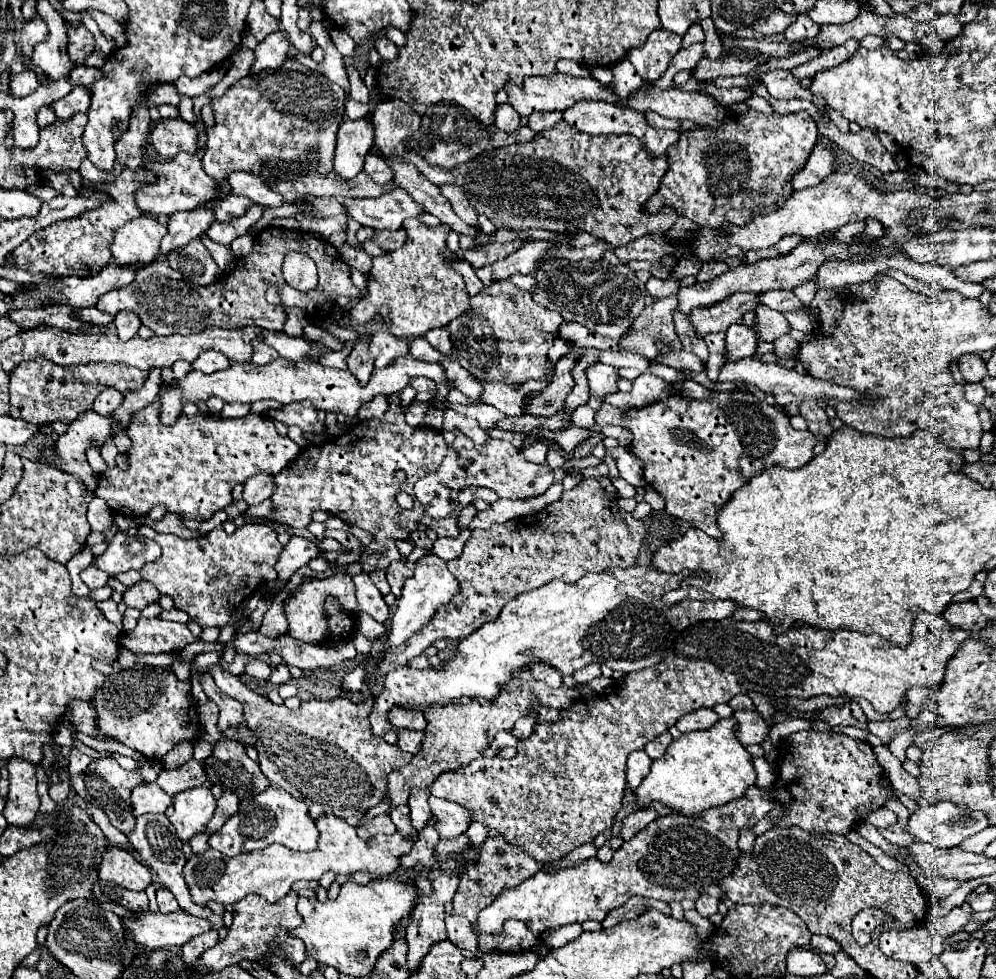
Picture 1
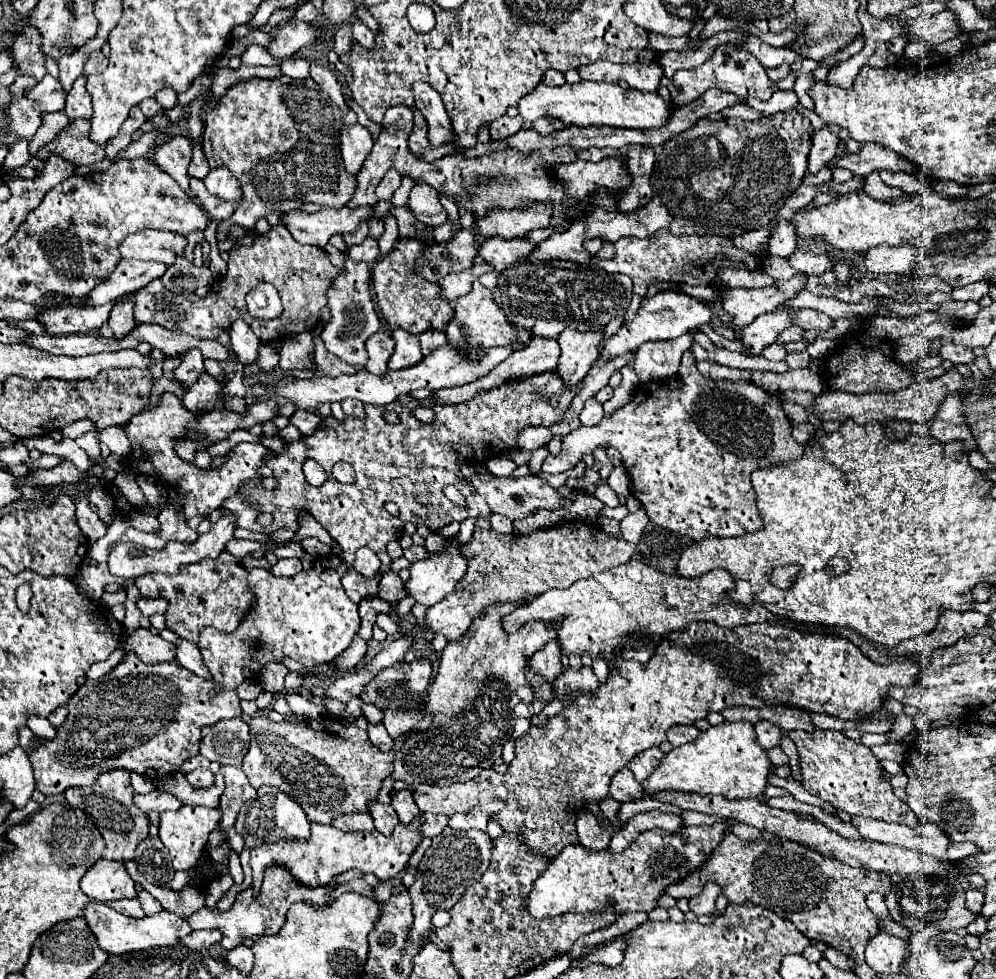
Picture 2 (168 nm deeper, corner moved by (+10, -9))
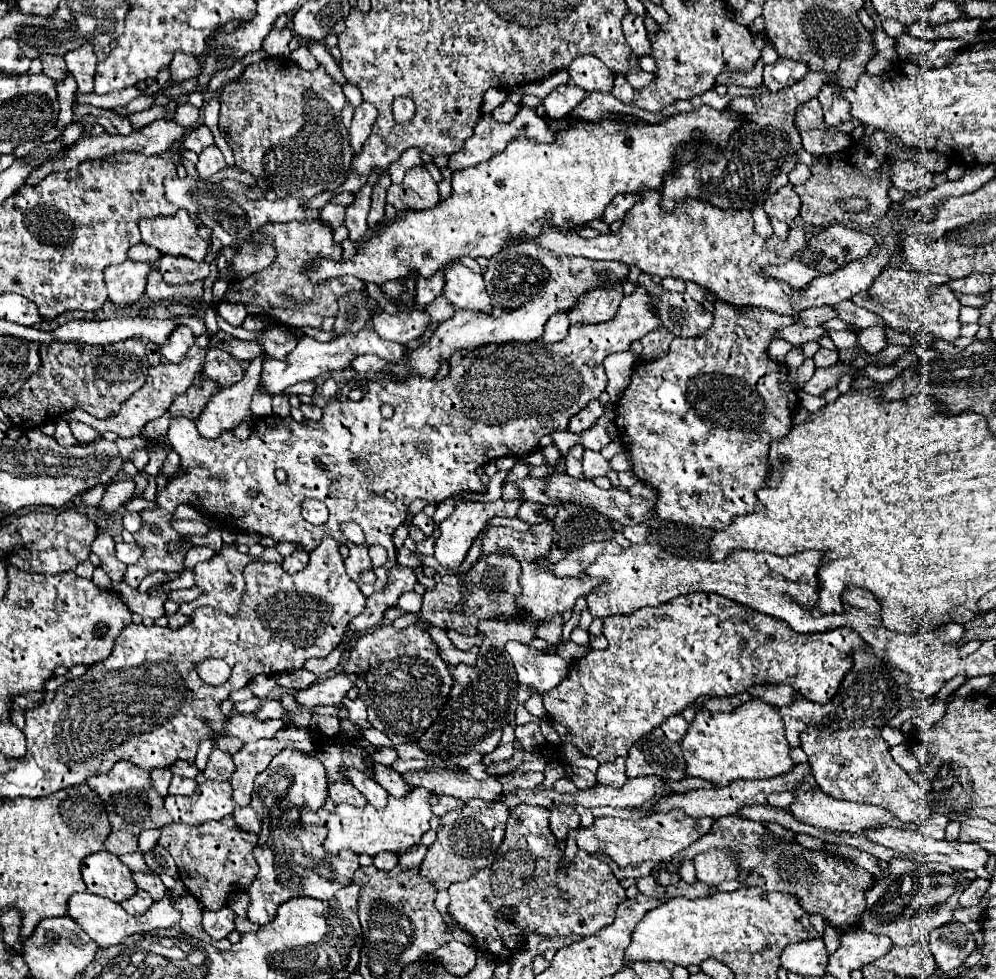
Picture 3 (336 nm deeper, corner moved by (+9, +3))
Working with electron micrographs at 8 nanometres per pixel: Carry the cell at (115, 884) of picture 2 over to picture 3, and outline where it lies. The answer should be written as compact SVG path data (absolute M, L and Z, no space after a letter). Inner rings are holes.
M107 850L89 854L81 864L81 872L87 892L105 896L117 904L137 892L137 886L131 878L131 870Z

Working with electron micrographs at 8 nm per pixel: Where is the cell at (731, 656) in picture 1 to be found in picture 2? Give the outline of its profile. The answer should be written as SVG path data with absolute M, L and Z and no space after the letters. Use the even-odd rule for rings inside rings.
M694 622L694 626L688 626L684 630L678 630L674 634L666 634L666 638L662 640L662 646L658 646L656 650L656 656L652 658L652 662L648 662L646 666L638 664L638 662L618 662L618 670L616 672L610 672L608 680L604 684L598 686L598 692L596 696L598 698L580 698L576 704L568 706L566 710L562 710L560 714L556 716L550 716L546 720L544 726L530 726L528 734L524 734L516 746L514 746L514 752L516 752L516 758L510 762L508 770L504 774L498 774L494 768L486 768L482 770L476 778L468 780L468 782L462 782L462 784L452 784L448 788L440 788L440 786L430 786L430 784L420 784L418 788L414 788L414 800L418 804L418 808L422 812L432 812L432 814L444 814L444 816L450 816L450 814L456 814L456 812L468 812L472 806L476 806L478 802L492 802L492 800L498 800L502 798L506 802L506 806L498 812L498 814L492 814L490 820L496 820L500 822L500 826L504 828L504 832L514 832L514 834L520 834L522 842L528 846L528 850L544 856L544 858L554 858L554 854L560 854L560 850L566 846L566 844L578 844L578 832L576 832L576 818L578 818L578 810L584 808L588 802L594 802L598 804L600 800L604 800L608 796L608 786L610 786L610 780L612 776L622 770L636 754L652 748L652 746L658 746L660 742L666 740L666 730L672 728L674 724L694 724L696 720L700 718L706 718L710 712L722 712L724 708L728 706L754 706L754 708L764 708L764 706L778 706L778 704L790 704L790 706L800 706L800 708L806 708L810 712L824 712L824 714L832 714L832 716L838 716L842 720L860 720L860 718L870 718L872 714L876 714L882 706L882 698L888 696L888 690L892 686L914 686L920 678L920 662L912 662L912 660L892 660L888 664L880 664L880 662L874 662L872 658L868 658L856 644L852 644L848 638L842 638L842 636L834 636L834 634L802 634L802 632L796 632L792 628L786 628L786 626L774 626L774 624L768 624L768 622L762 622L762 624L750 624L750 626L740 626L740 628L734 628L734 630L722 630L720 626L714 626L710 622Z

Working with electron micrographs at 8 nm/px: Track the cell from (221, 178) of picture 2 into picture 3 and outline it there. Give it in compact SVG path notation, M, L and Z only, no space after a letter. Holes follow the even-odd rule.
M209 146L199 154L199 162L195 164L195 170L201 178L209 178L213 174L217 174L219 170L225 168L225 160L223 154L217 146Z

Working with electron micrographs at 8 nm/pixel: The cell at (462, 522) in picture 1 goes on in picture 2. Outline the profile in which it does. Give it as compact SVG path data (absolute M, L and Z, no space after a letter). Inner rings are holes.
M432 532L428 538L426 538L426 542L424 542L424 546L430 550L430 552L436 552L436 550L442 550L444 546L446 546L446 542L448 542L448 538L442 538L440 534L436 534L436 532Z

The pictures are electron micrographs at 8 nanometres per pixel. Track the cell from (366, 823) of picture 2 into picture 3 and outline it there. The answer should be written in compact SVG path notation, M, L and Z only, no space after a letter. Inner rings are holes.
M333 782L327 790L327 800L325 800L325 808L333 810L335 804L351 804L351 806L365 806L367 800L349 784L349 782Z

